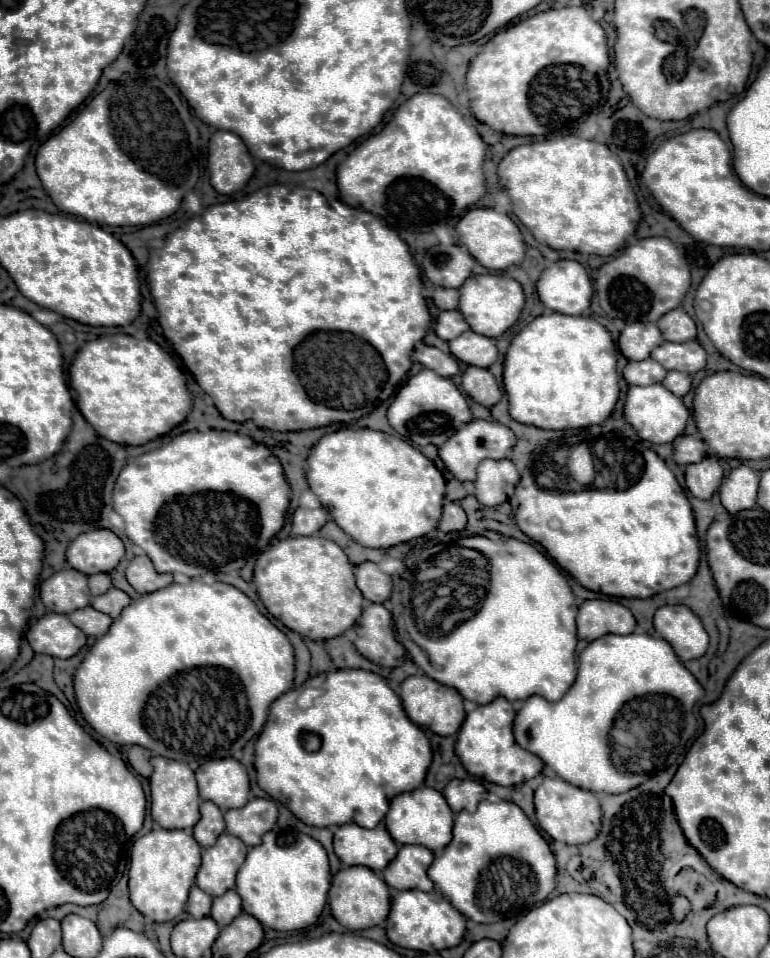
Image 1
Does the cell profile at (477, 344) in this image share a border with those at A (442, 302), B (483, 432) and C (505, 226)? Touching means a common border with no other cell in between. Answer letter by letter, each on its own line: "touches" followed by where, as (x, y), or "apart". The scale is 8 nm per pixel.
A: apart
B: apart
C: apart

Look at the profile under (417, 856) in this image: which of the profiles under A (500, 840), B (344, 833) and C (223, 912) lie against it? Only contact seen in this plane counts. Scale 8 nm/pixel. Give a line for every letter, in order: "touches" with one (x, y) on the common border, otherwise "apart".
A: touches (428, 874)
B: touches (391, 860)
C: apart

